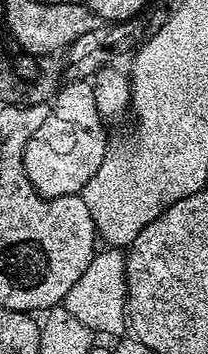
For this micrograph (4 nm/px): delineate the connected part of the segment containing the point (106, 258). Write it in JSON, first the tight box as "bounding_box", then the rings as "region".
{"bounding_box":[65,248,128,336],"region":[[[103,248],[81,272],[81,280],[69,288],[65,299],[65,308],[81,324],[85,324],[96,335],[115,334],[119,336],[128,329],[127,320],[127,259],[119,248]]]}

